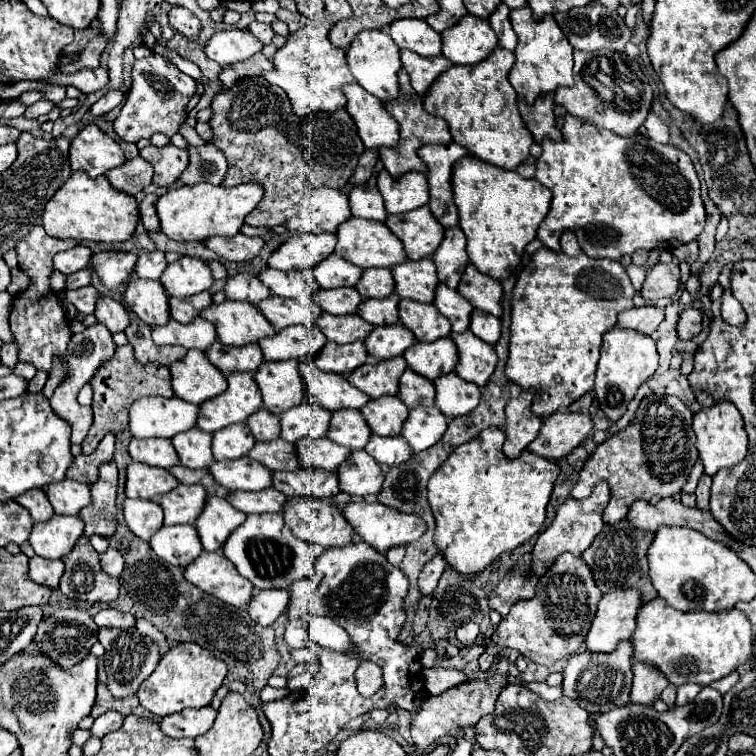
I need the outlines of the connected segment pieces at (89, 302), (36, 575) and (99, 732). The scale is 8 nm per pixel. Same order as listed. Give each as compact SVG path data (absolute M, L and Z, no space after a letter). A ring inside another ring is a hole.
M83 287L83 289L75 289L75 291L65 291L65 299L69 303L75 305L77 311L89 315L95 311L95 303L97 303L97 295L101 295L95 287Z
M37 555L33 559L29 559L29 577L35 583L47 585L51 589L55 589L59 585L63 571L65 571L63 561L47 561L47 559L41 559Z
M107 711L107 713L103 713L101 717L97 717L95 719L95 723L93 723L93 727L91 727L91 733L95 735L95 737L105 737L107 733L111 733L111 731L117 731L121 725L123 725L123 715L121 713L117 713L117 711Z

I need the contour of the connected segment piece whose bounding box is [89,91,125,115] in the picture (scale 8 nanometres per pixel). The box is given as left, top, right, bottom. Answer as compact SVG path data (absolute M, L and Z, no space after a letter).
M109 91L105 93L97 103L93 103L93 107L89 109L93 115L105 115L107 111L111 111L113 107L117 107L121 101L125 99L123 91Z

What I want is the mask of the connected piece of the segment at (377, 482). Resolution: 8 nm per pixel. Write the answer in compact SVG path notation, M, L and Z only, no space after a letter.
M353 451L349 459L339 467L339 487L353 497L377 495L383 485L383 471L379 463L365 451Z

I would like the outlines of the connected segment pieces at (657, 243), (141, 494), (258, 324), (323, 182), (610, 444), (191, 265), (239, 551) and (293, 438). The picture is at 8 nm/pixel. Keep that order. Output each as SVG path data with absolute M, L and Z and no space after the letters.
M573 115L559 117L563 143L543 141L543 153L537 159L535 179L551 189L553 201L547 219L541 223L537 237L547 249L559 249L559 237L565 229L577 235L581 249L589 257L607 257L619 261L623 255L633 255L637 249L675 249L695 241L705 227L705 207L701 201L701 183L689 155L673 145L661 145L643 135L619 137L613 131L597 129Z
M133 461L127 467L125 493L129 499L157 501L161 495L165 495L167 491L173 491L177 485L179 481L167 469L157 469L137 461Z
M213 303L213 307L201 311L201 317L215 323L219 341L227 347L243 347L277 333L275 327L251 303Z
M265 77L239 79L233 87L219 91L213 97L211 107L213 107L213 117L211 117L213 139L209 143L223 151L229 165L221 185L233 187L239 183L253 181L265 189L259 207L255 207L247 215L247 225L251 227L273 227L273 225L287 223L287 219L299 213L299 201L309 189L311 191L317 187L343 189L357 167L359 155L365 151L357 135L355 121L351 119L347 109L339 109L335 113L315 113L309 117L299 117L293 113L285 91L281 91L277 85L267 83Z
M645 397L633 423L627 429L611 435L605 443L597 445L595 453L581 469L581 477L571 495L575 499L585 499L587 495L591 495L597 481L605 479L611 487L611 501L605 507L603 521L613 525L625 519L631 505L639 499L649 501L655 495L671 497L675 493L681 493L683 485L687 483L689 471L699 457L691 421L693 413L683 405L679 397Z
M185 255L163 271L161 283L171 297L189 297L207 291L213 283L213 277L205 261Z
M281 513L247 515L247 521L229 535L223 553L237 571L259 589L289 589L293 581L311 577L317 561L311 545L289 531Z
M303 401L301 405L279 415L281 419L281 437L285 441L297 443L305 437L325 437L329 431L331 413L325 411L319 403Z

